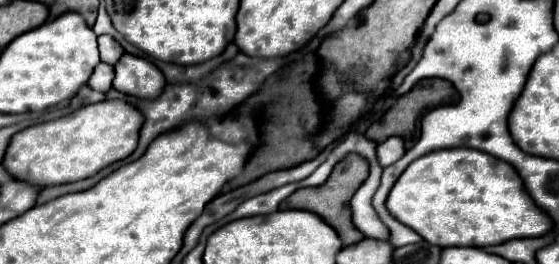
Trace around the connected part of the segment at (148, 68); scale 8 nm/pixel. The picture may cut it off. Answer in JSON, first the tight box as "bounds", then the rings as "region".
{"bounds":[113,53,165,99],"region":[[[125,53],[115,65],[113,87],[131,97],[155,99],[165,89],[165,77],[151,61]]]}

